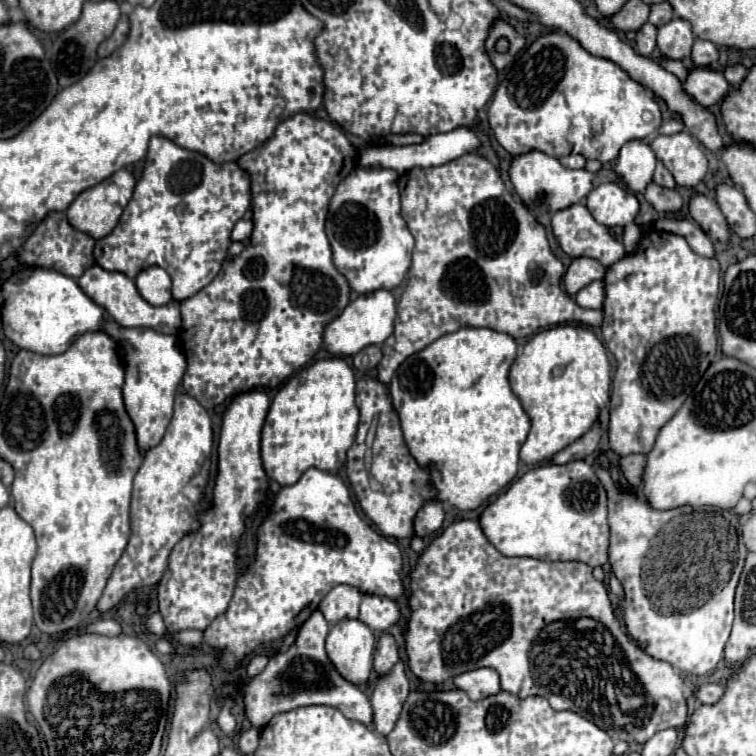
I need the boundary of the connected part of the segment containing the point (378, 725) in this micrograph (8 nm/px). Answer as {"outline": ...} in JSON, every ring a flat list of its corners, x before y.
{"outline":[[398,662,386,676,382,676,378,680,378,684,374,686,370,704,374,710,374,730,382,736,388,736,390,730,394,728,400,712,402,712,402,704,408,696,408,678,404,674,404,664]]}

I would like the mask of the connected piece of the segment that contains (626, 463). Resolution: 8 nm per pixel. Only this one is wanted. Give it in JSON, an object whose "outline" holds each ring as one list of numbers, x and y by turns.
{"outline":[[630,454,630,456,622,456,618,460,622,474,630,482,630,486,634,486,634,488,640,488,640,484,642,484,644,462,646,462,646,456,642,456,642,454]]}

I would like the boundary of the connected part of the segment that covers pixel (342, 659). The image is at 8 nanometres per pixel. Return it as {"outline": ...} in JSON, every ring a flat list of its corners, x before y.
{"outline":[[344,618,326,636,326,652,334,668,352,684,364,684,372,672,374,632,360,620]]}

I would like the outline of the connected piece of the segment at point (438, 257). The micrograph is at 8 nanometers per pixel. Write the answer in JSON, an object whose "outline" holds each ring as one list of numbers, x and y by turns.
{"outline":[[464,154,442,166,408,170,402,188,402,218,416,238,416,246,412,252,408,286,398,302,394,332,380,346,382,360,378,364,378,378,384,384,390,384,392,374,408,356,426,348,446,332,464,326,492,328,512,338,526,338,554,324,577,322,595,328,603,323,602,310,584,309,562,292,560,280,564,276,564,266,552,254,544,226,506,190,498,170,484,156]]}

